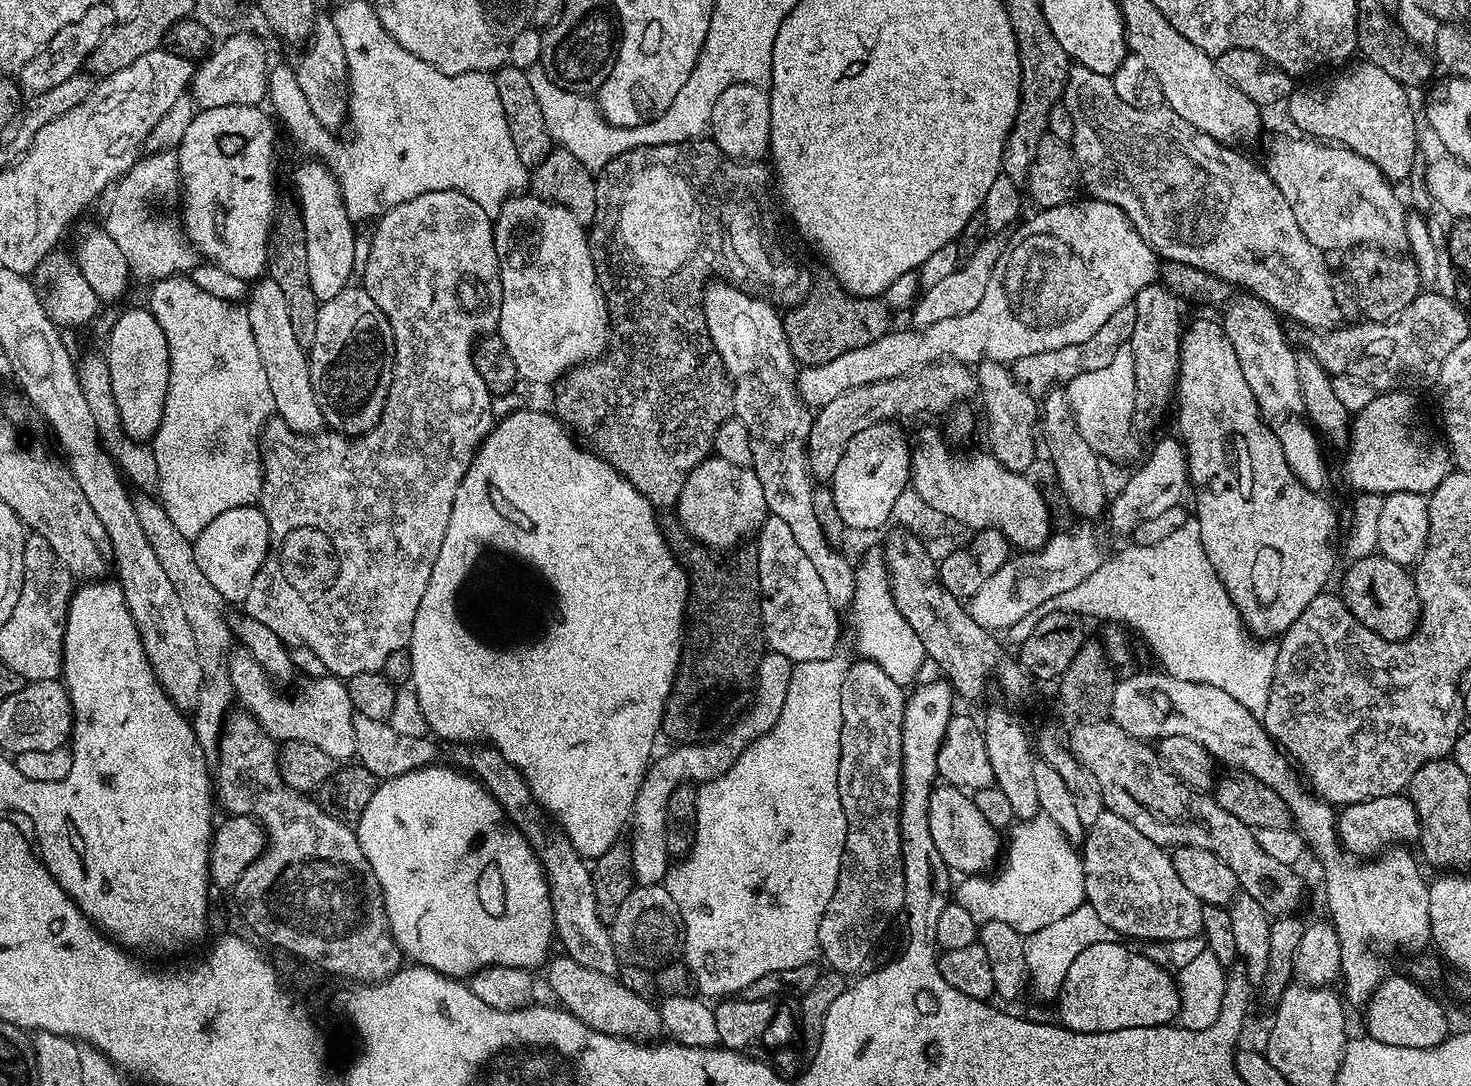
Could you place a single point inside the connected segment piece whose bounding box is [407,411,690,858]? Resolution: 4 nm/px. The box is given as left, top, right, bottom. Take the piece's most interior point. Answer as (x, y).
(578, 716)

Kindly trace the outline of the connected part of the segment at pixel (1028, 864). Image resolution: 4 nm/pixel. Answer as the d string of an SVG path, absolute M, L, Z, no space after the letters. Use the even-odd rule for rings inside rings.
M1037 814L1027 821L1024 828L1024 880L1011 880L1008 876L993 874L968 874L959 881L954 892L955 903L961 904L977 922L997 920L1014 926L1022 934L1042 930L1050 922L1069 912L1073 901L1060 900L1060 892L1054 885L1060 880L1060 852L1070 847L1064 832L1048 815Z

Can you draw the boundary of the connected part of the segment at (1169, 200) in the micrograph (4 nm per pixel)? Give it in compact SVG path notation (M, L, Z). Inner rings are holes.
M1079 62L1073 63L1069 67L1062 103L1067 108L1074 126L1074 134L1070 143L1080 167L1080 179L1086 192L1088 188L1087 195L1091 199L1110 202L1114 206L1118 206L1118 210L1122 210L1126 214L1126 218L1130 218L1130 222L1136 227L1138 234L1142 234L1144 241L1151 248L1156 249L1161 257L1170 262L1177 260L1183 264L1201 268L1204 272L1219 277L1220 280L1227 280L1229 285L1236 287L1237 284L1240 290L1247 290L1251 295L1265 300L1272 308L1276 309L1277 313L1285 314L1284 312L1286 312L1298 323L1305 324L1305 329L1327 330L1337 327L1341 323L1340 311L1334 302L1334 280L1328 277L1328 264L1324 261L1325 253L1318 246L1314 246L1314 242L1310 242L1310 238L1306 238L1306 234L1302 234L1302 226L1298 226L1298 218L1294 218L1294 210L1290 210L1290 202L1286 202L1286 198L1282 198L1282 190L1278 190L1276 183L1268 177L1267 171L1261 165L1259 168L1254 161L1247 160L1242 153L1235 152L1232 148L1223 148L1215 140L1215 138L1217 139L1215 135L1190 126L1190 122L1186 122L1186 118L1178 118L1178 114L1174 114L1167 107L1159 106L1160 108L1152 108L1147 112L1146 109L1140 108L1144 106L1126 102L1120 97L1118 90L1114 90L1112 77L1106 74L1096 74L1094 70L1090 70Z

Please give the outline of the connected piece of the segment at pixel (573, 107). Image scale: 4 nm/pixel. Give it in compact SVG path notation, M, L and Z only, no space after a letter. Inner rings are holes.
M541 75L538 80L538 92L542 97L540 105L546 118L546 130L552 133L555 143L563 146L566 151L576 154L578 159L584 161L584 164L591 170L603 170L607 164L618 154L626 154L636 148L636 134L638 126L616 126L607 124L604 116L600 113L600 105L591 95L583 92L571 92L562 86L558 86L548 76Z

